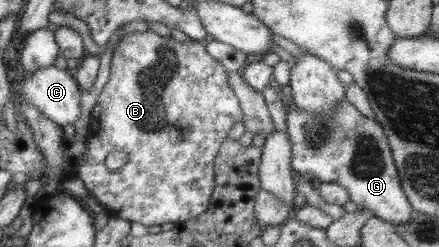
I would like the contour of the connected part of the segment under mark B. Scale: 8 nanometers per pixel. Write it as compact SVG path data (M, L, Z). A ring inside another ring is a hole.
M152 30L145 32L133 32L125 34L116 43L112 50L110 60L110 74L107 82L103 85L99 96L95 100L95 106L91 110L89 131L86 133L86 157L77 165L76 176L84 184L87 193L93 194L97 202L103 204L109 210L109 216L115 215L130 222L137 222L149 227L150 225L161 225L164 223L184 222L197 217L207 209L209 197L215 188L214 160L221 143L228 137L228 133L234 123L242 121L242 111L237 96L227 84L227 70L217 60L213 59L204 48L202 41L189 40L179 42L169 36L155 34ZM114 150L126 154L127 163L120 168L119 172L113 174L105 168L105 157Z

